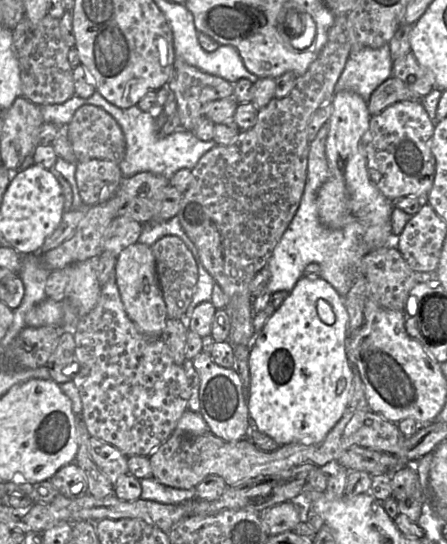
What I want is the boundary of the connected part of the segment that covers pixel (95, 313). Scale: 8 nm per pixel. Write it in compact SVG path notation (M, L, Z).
M115 276L110 277L106 284L101 286L99 300L96 306L86 316L81 318L76 326L74 334L75 355L79 363L79 371L72 382L78 389L82 402L82 418L92 437L107 442L125 456L149 456L162 443L164 443L176 429L177 423L183 413L188 408L188 401L191 397L191 386L183 366L177 365L170 356L168 349L161 337L152 337L140 332L127 315L121 300L120 292L116 283Z

